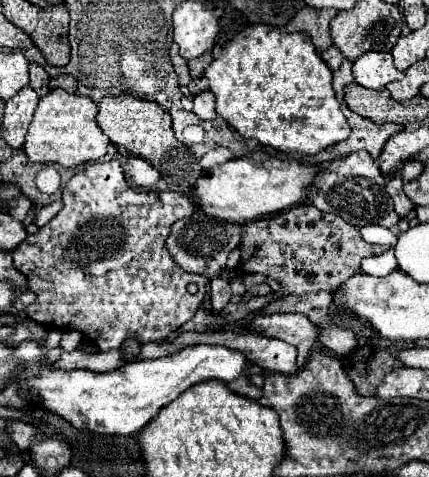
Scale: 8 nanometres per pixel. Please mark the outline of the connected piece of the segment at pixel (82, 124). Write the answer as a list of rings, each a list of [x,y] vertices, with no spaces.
[[[62,88],[50,90],[38,102],[38,108],[34,112],[32,124],[26,134],[24,152],[32,162],[60,164],[64,168],[100,160],[106,154],[110,140],[96,124],[96,114],[98,114],[98,106],[90,98],[68,94]]]

